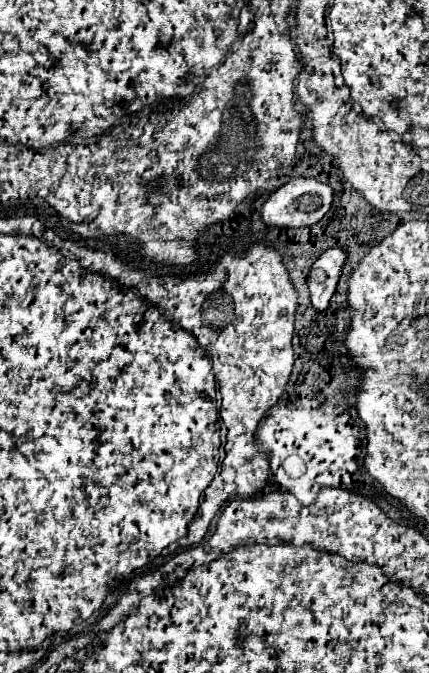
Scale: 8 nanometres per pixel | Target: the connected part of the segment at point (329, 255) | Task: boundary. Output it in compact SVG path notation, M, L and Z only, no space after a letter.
M333 247L333 249L327 249L313 263L313 267L309 271L307 285L309 285L311 301L313 301L315 309L319 309L319 311L327 309L331 297L335 295L335 289L341 279L341 271L343 271L347 257L349 255L341 247Z

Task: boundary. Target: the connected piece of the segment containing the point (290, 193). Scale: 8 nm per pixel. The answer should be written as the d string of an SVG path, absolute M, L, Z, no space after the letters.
M297 177L287 185L279 187L275 193L271 193L271 197L263 205L263 221L267 225L277 225L277 227L315 225L331 209L331 203L333 203L333 189L329 185L323 185L311 177Z

